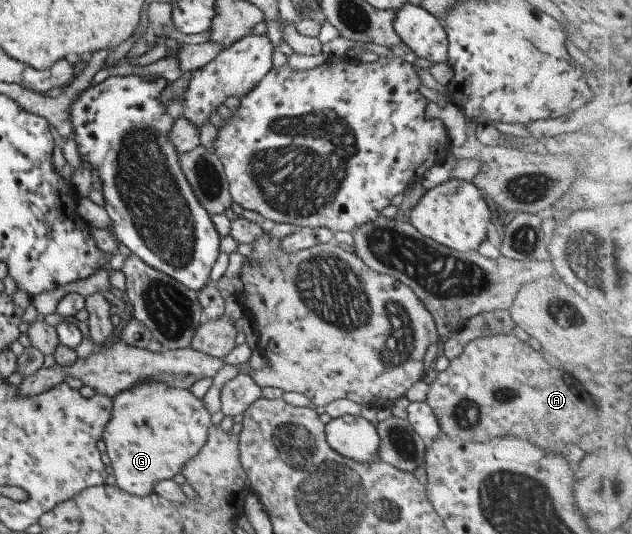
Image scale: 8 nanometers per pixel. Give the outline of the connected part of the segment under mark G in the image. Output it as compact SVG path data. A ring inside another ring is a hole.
M143 381L133 385L111 398L111 421L107 421L100 439L105 444L107 457L115 478L115 486L123 492L137 497L153 493L153 484L159 480L171 480L179 474L184 463L197 455L197 452L207 443L207 430L211 415L203 407L201 400L196 399L188 390L167 387L157 381Z

